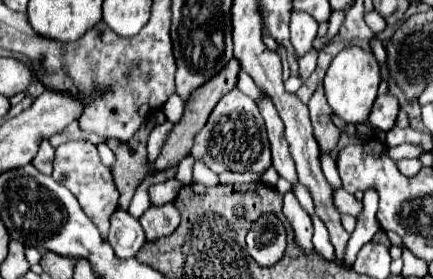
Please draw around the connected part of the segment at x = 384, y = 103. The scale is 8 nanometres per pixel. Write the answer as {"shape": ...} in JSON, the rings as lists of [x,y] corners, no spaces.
{"shape":[[[383,94],[375,100],[373,104],[373,110],[369,114],[369,122],[377,128],[381,128],[383,132],[391,130],[395,126],[395,120],[397,120],[397,114],[399,114],[399,100],[391,94]]]}

